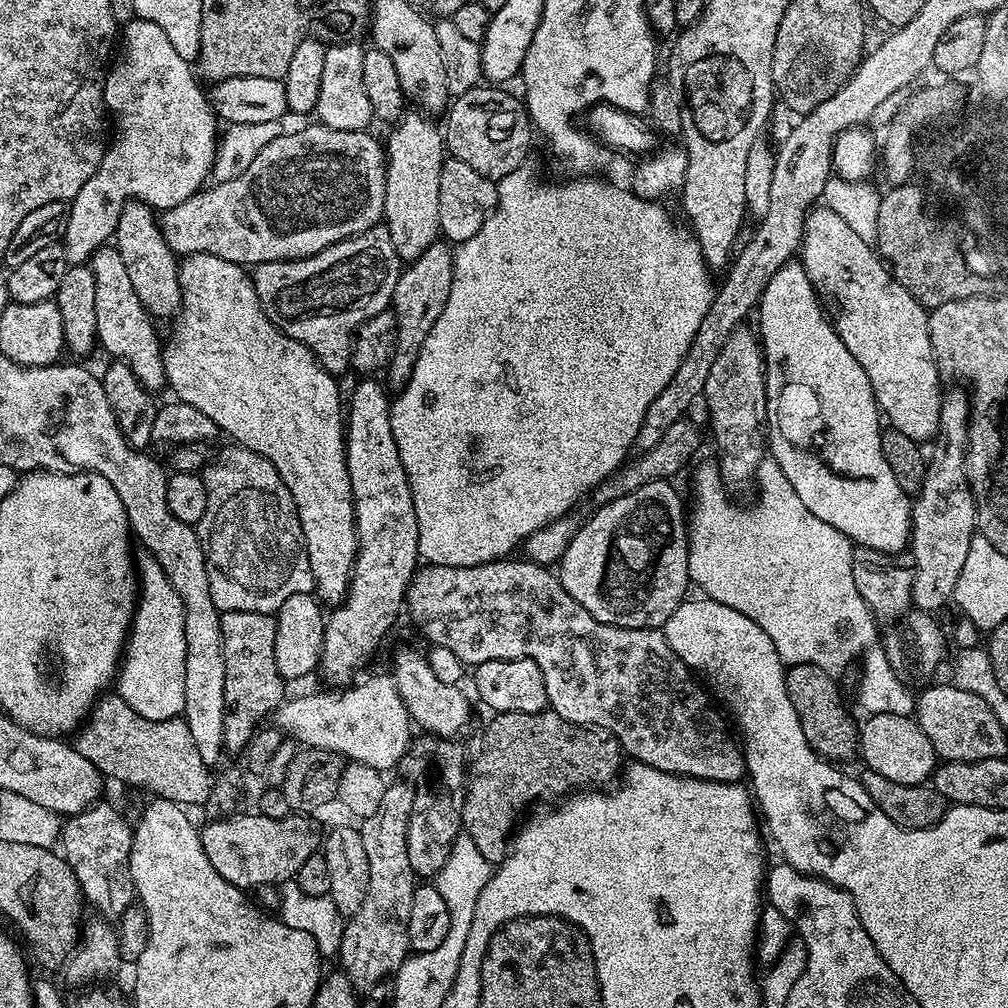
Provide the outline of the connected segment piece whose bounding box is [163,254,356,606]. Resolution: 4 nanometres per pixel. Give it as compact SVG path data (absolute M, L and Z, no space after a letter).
M194 254L193 256L183 257L179 261L180 266L180 311L175 317L174 323L176 325L172 328L172 337L166 340L163 345L164 350L164 369L166 370L166 378L168 379L167 387L172 388L172 392L177 401L182 404L189 404L194 406L194 410L202 410L202 414L206 414L206 418L210 418L210 422L214 422L220 427L221 433L226 437L229 436L229 441L235 442L239 447L248 448L251 452L256 452L262 458L269 460L278 470L278 474L282 478L282 482L286 486L286 490L290 490L290 498L294 498L294 506L298 510L298 518L300 519L300 525L302 526L302 534L304 535L304 545L308 551L308 557L310 558L310 570L314 574L314 582L316 583L314 592L317 597L325 605L335 606L348 595L348 583L352 581L352 567L356 561L356 515L354 514L354 506L352 505L352 491L350 490L350 474L348 473L348 467L346 466L346 458L344 457L344 438L346 435L346 408L342 403L342 396L340 400L340 388L338 385L337 377L331 376L331 374L323 368L322 365L316 361L316 356L306 346L302 346L302 342L298 342L294 338L290 338L282 330L278 330L278 326L274 326L274 322L270 322L270 318L266 318L266 314L262 310L262 302L258 298L256 288L252 284L251 275L241 265L235 264L234 262L226 262L222 258L218 258L214 254Z

